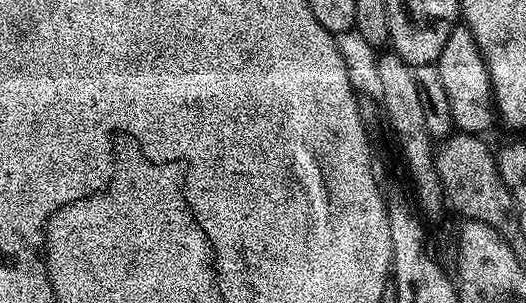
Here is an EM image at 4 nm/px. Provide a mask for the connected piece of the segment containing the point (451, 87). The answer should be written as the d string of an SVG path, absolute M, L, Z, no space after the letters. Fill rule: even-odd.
M456 25L453 33L449 33L449 41L445 41L445 49L441 49L437 66L441 73L441 85L445 85L445 93L449 97L449 109L453 109L455 127L464 135L482 136L483 131L497 123L497 104L487 62L467 26Z

